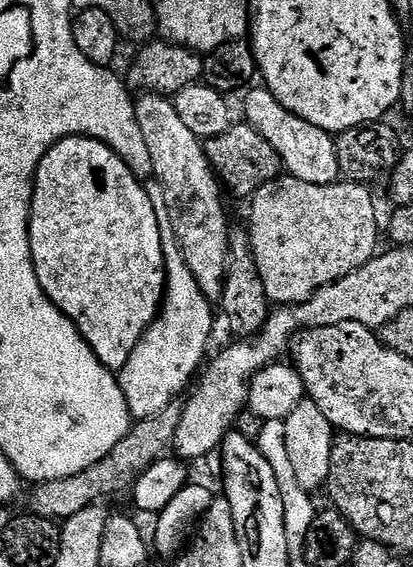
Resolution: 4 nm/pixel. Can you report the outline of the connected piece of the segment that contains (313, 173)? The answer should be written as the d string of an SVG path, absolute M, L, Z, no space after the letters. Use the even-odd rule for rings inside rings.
M264 86L250 87L244 96L244 123L259 130L259 134L263 134L267 142L271 142L271 150L279 154L281 167L288 175L294 176L299 182L311 182L313 186L327 186L342 179L337 157L337 142L330 133L323 131L319 126L311 126L311 122L291 114L291 110L284 108Z

